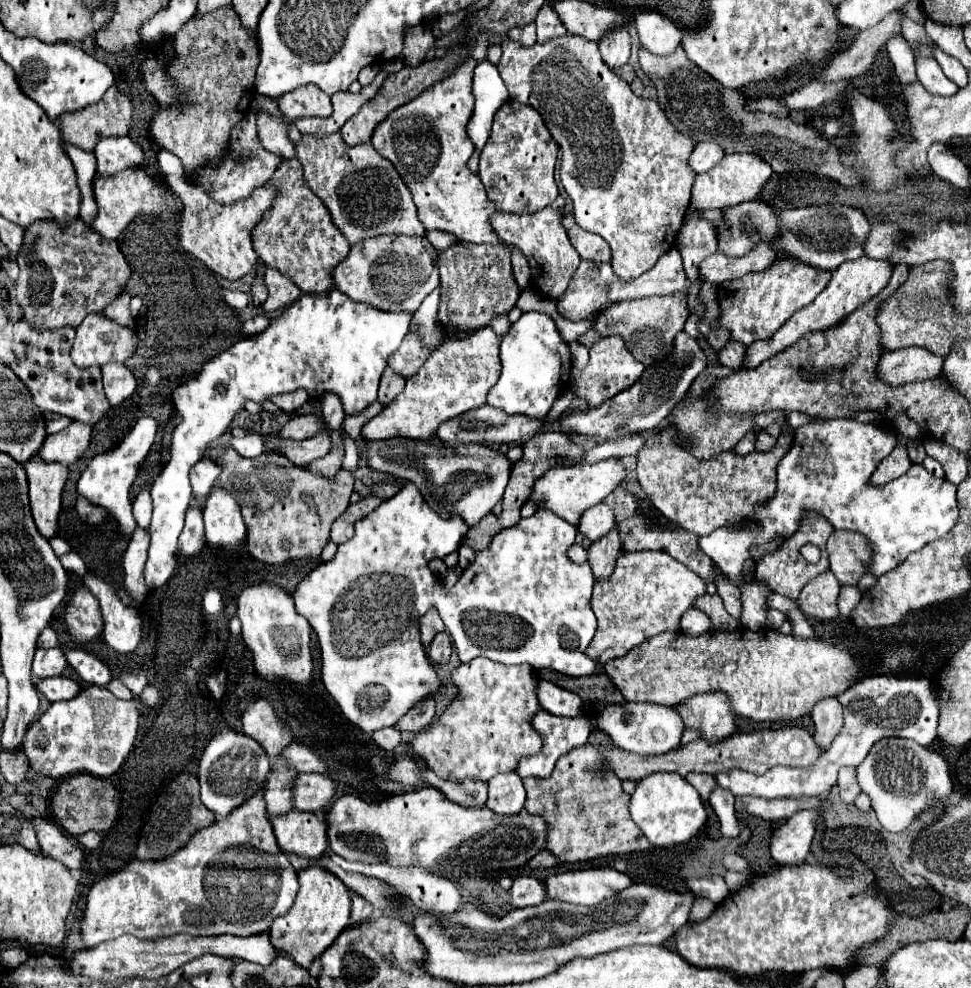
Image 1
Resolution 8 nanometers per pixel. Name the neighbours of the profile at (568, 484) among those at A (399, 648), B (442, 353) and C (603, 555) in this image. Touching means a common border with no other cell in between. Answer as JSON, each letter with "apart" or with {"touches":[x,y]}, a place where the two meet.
{"A":{"touches":[548,470]},"B":"apart","C":"apart"}

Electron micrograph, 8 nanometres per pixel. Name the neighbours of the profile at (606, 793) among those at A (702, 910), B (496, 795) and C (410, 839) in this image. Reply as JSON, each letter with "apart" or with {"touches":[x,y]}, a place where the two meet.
{"A":"apart","B":{"touches":[525,793]},"C":{"touches":[544,821]}}

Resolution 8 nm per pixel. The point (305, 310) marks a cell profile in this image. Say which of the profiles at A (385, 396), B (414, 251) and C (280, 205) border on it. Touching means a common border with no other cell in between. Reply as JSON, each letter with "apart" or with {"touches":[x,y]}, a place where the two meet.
{"A":{"touches":[379,381]},"B":{"touches":[369,304]},"C":{"touches":[316,293]}}

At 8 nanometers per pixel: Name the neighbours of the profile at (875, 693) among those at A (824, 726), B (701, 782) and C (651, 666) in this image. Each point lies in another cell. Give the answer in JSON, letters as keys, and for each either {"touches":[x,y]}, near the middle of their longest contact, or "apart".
{"A":{"touches":[842,724]},"B":{"touches":[715,780]},"C":{"touches":[851,685]}}

